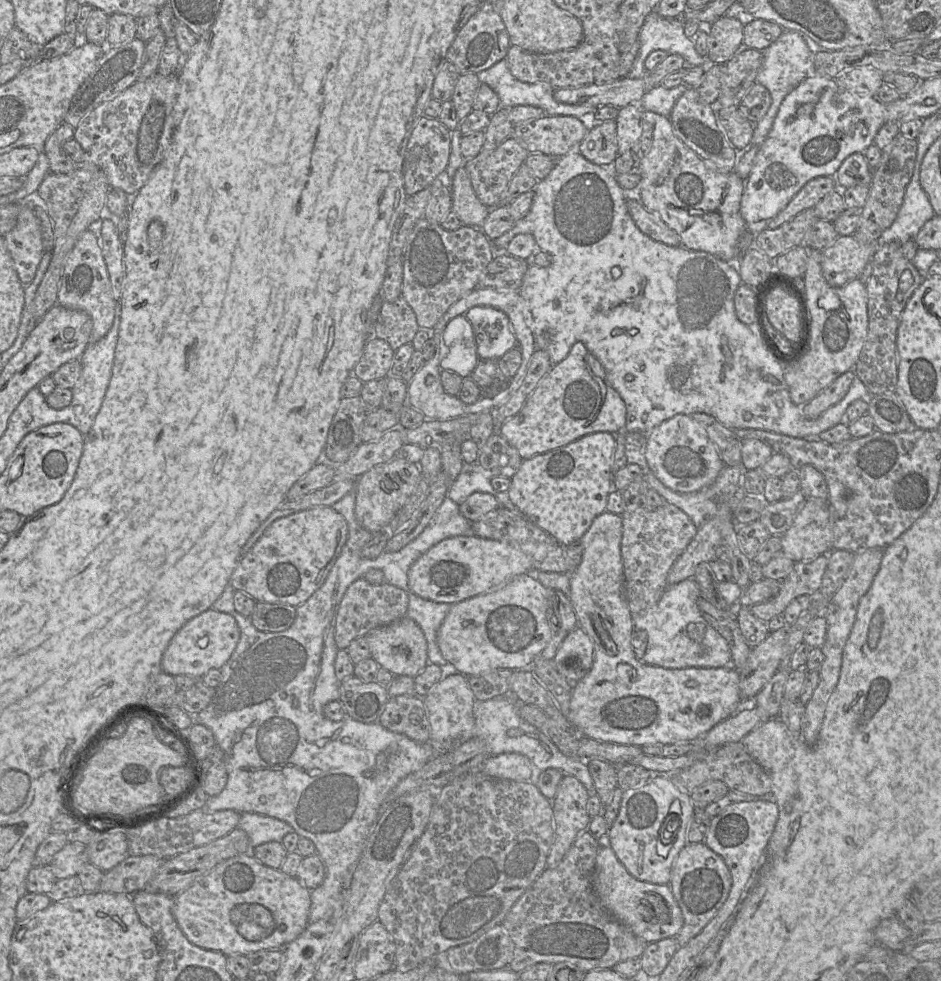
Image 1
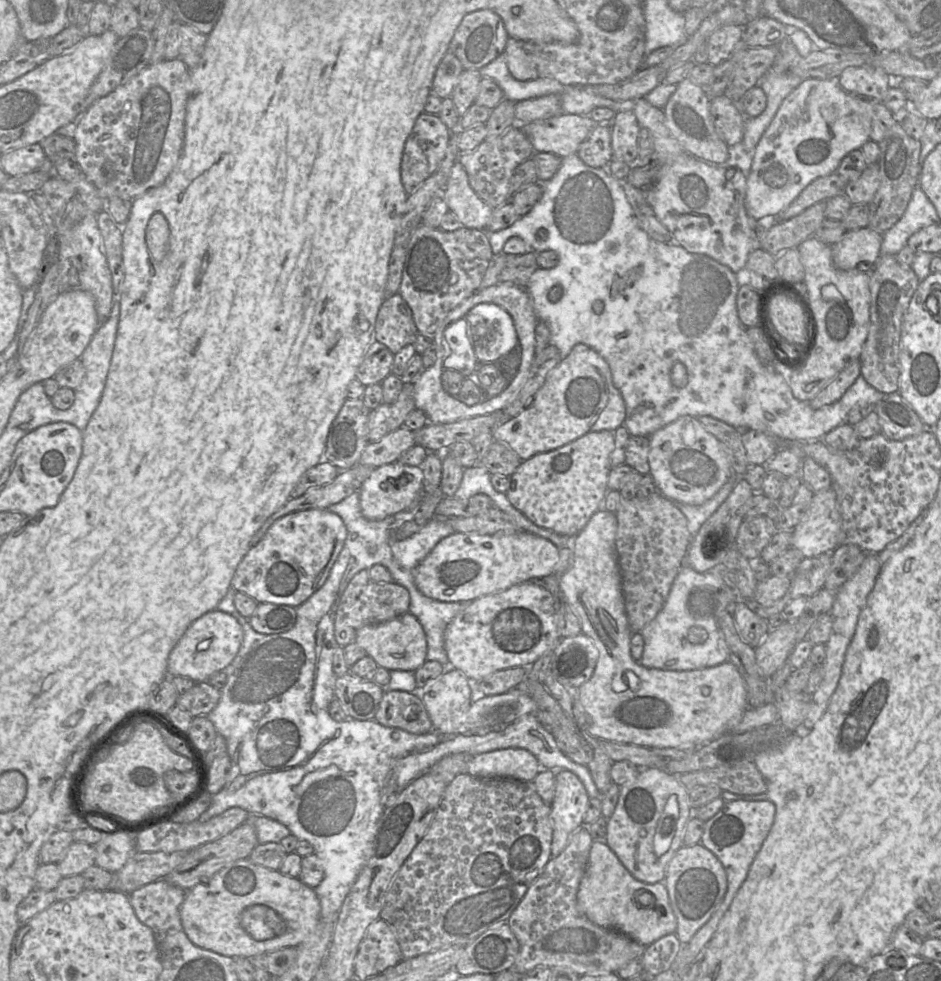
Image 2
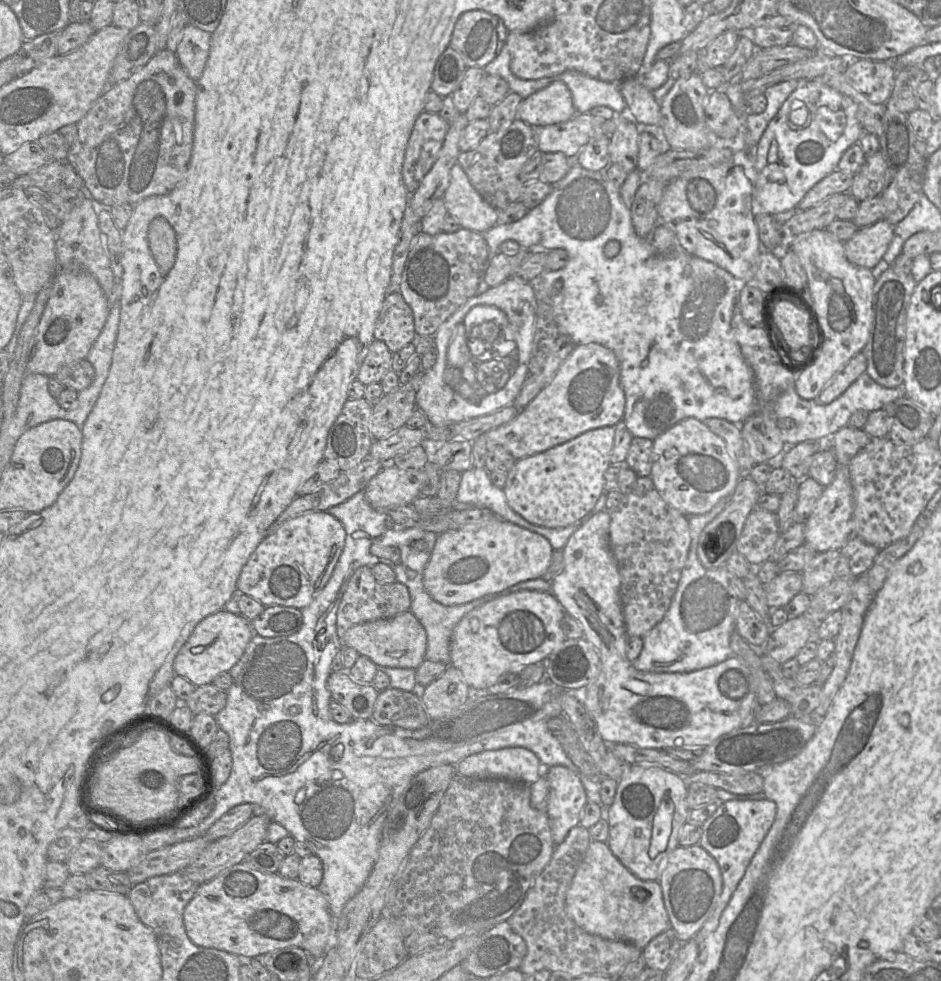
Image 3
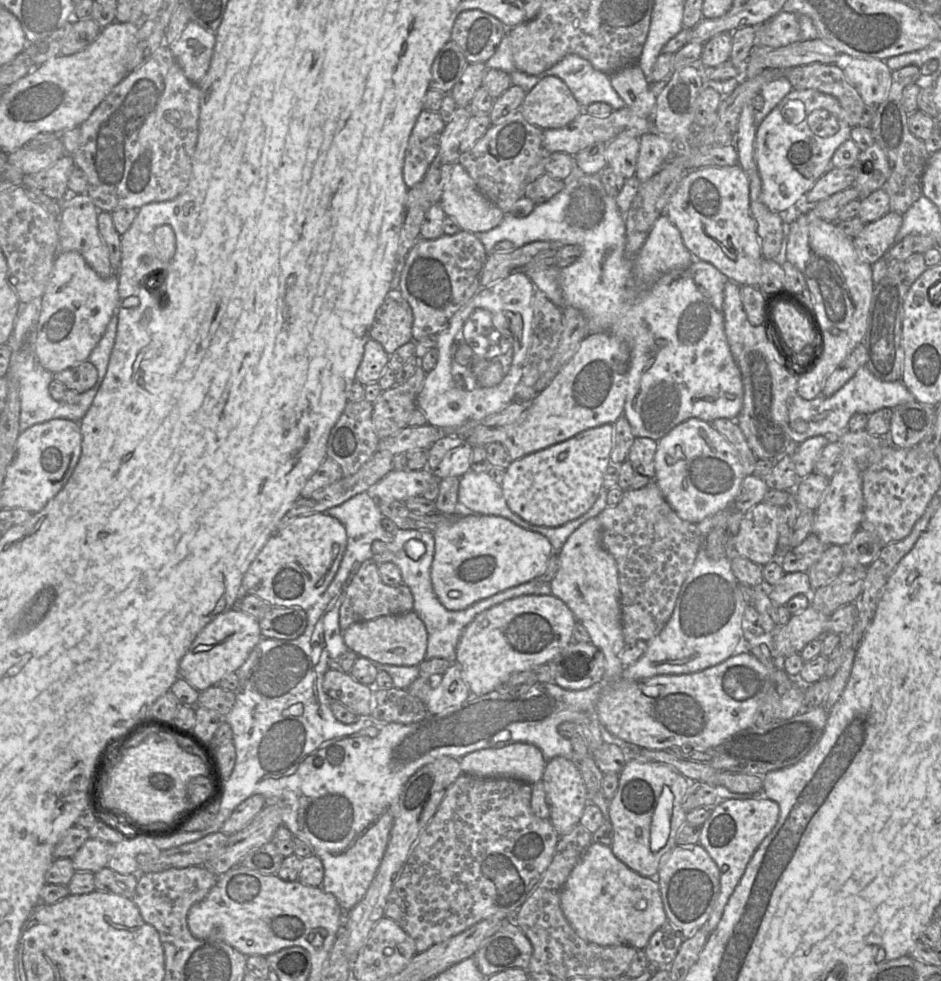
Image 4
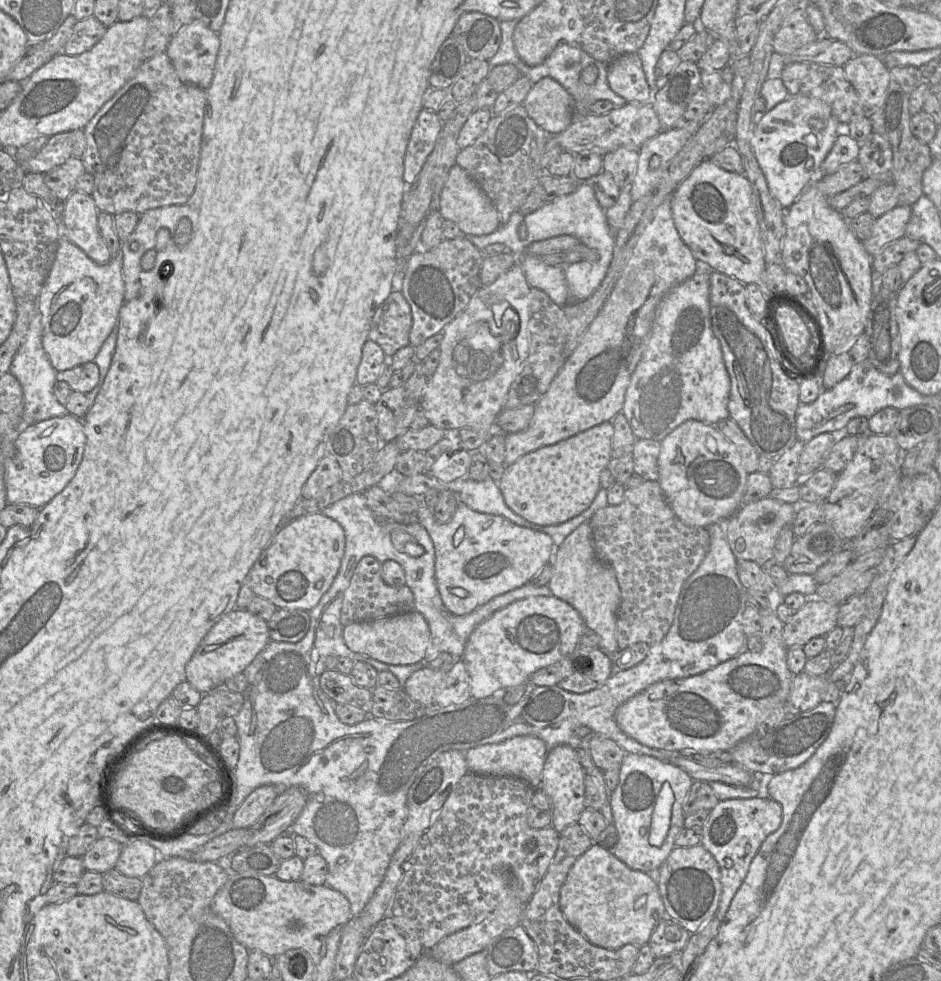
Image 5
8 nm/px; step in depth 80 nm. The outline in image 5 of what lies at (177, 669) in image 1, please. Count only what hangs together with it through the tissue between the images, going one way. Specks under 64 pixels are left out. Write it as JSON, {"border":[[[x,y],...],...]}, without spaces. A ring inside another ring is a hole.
{"border":[[[234,609],[217,621],[204,636],[186,664],[185,679],[202,695],[211,693],[223,687],[227,680],[243,673],[269,641],[266,621],[246,609]]]}

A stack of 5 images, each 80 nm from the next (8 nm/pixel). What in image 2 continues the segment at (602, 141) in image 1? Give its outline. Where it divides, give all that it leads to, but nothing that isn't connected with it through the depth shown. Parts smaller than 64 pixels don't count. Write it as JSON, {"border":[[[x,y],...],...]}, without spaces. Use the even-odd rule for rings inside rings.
{"border":[[[597,124],[580,145],[577,154],[590,167],[607,168],[613,160],[611,142],[610,124]]]}

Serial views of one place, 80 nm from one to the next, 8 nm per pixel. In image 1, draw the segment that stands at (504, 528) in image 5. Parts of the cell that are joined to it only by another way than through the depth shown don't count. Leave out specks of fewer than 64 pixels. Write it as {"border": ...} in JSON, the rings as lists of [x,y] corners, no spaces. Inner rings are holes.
{"border":[[[474,534],[449,537],[431,547],[408,570],[410,590],[427,600],[455,604],[499,588],[529,571],[569,573],[563,546],[559,543],[511,544]]]}

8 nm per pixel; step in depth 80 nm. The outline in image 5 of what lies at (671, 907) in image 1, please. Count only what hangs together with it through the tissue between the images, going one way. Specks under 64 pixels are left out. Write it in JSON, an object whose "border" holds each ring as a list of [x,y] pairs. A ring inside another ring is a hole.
{"border":[[[593,843],[571,867],[560,890],[560,909],[565,919],[591,944],[606,949],[619,949],[626,944],[638,948],[648,944],[657,925],[668,917],[658,886],[650,875],[635,871],[615,857],[612,851]]]}

